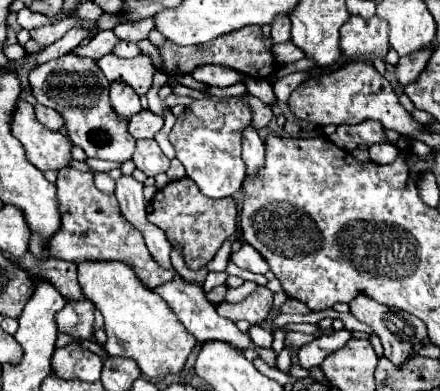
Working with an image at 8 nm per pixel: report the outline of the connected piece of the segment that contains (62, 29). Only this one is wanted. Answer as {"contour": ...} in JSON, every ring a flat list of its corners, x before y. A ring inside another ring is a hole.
{"contour":[[61,20,61,22,53,22,53,24,43,24,43,26,31,30,31,38,35,42,39,42,41,46,49,46,49,44,57,42,71,28,95,28,95,22,87,22,87,20]]}

